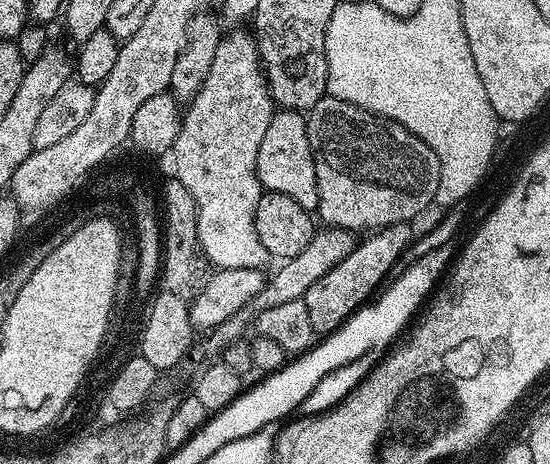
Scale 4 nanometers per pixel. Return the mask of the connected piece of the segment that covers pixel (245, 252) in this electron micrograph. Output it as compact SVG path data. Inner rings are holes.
M233 29L233 31L222 38L221 44L215 49L215 57L211 61L211 69L207 69L207 79L203 81L203 85L199 89L199 93L193 98L193 102L188 104L187 110L184 112L181 120L181 131L177 135L177 140L173 142L171 158L177 166L175 178L191 193L194 198L195 205L198 211L198 229L195 234L196 242L199 244L199 251L208 262L213 262L214 268L229 270L229 269L257 269L264 268L265 262L270 262L271 257L267 253L267 249L263 249L263 245L259 241L259 237L255 233L255 209L259 205L259 197L263 193L263 188L259 177L257 176L257 158L259 157L259 145L263 141L263 133L267 133L267 125L271 121L275 104L272 97L269 95L269 82L265 80L265 73L261 65L261 58L257 52L256 38L248 30Z

